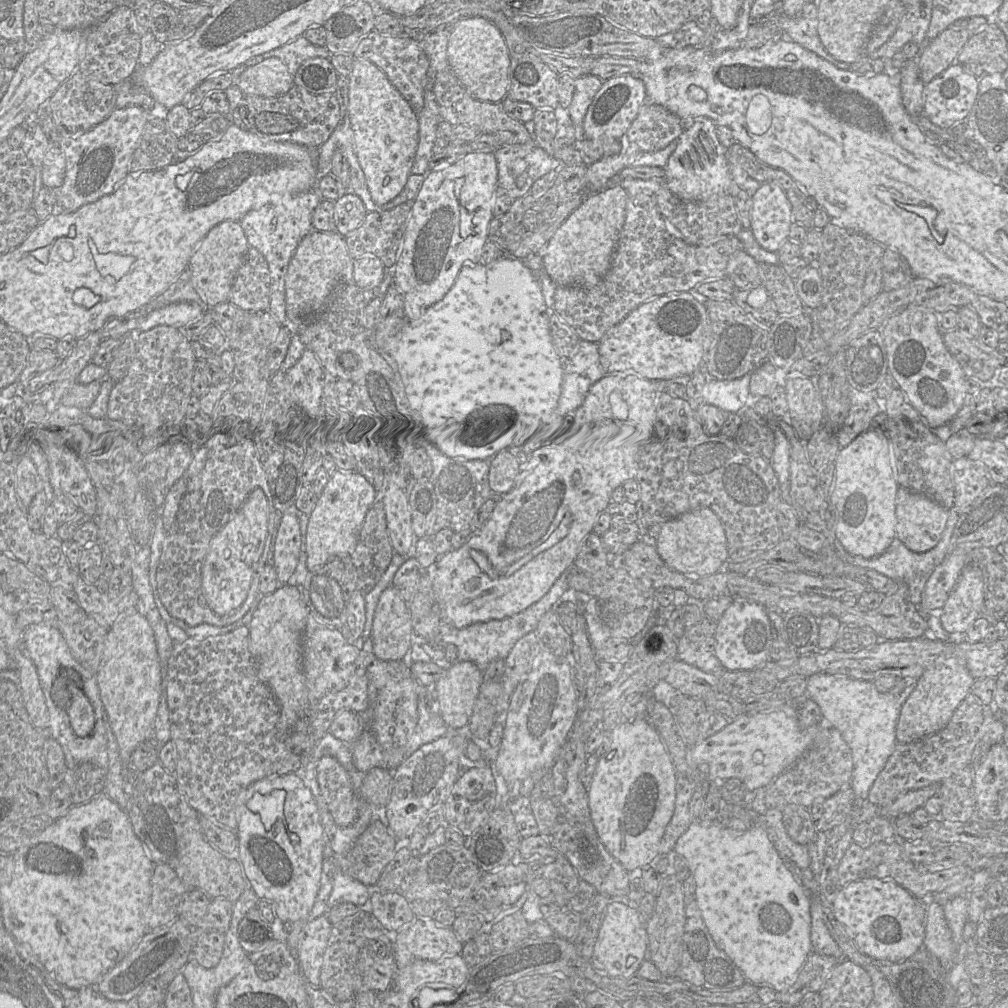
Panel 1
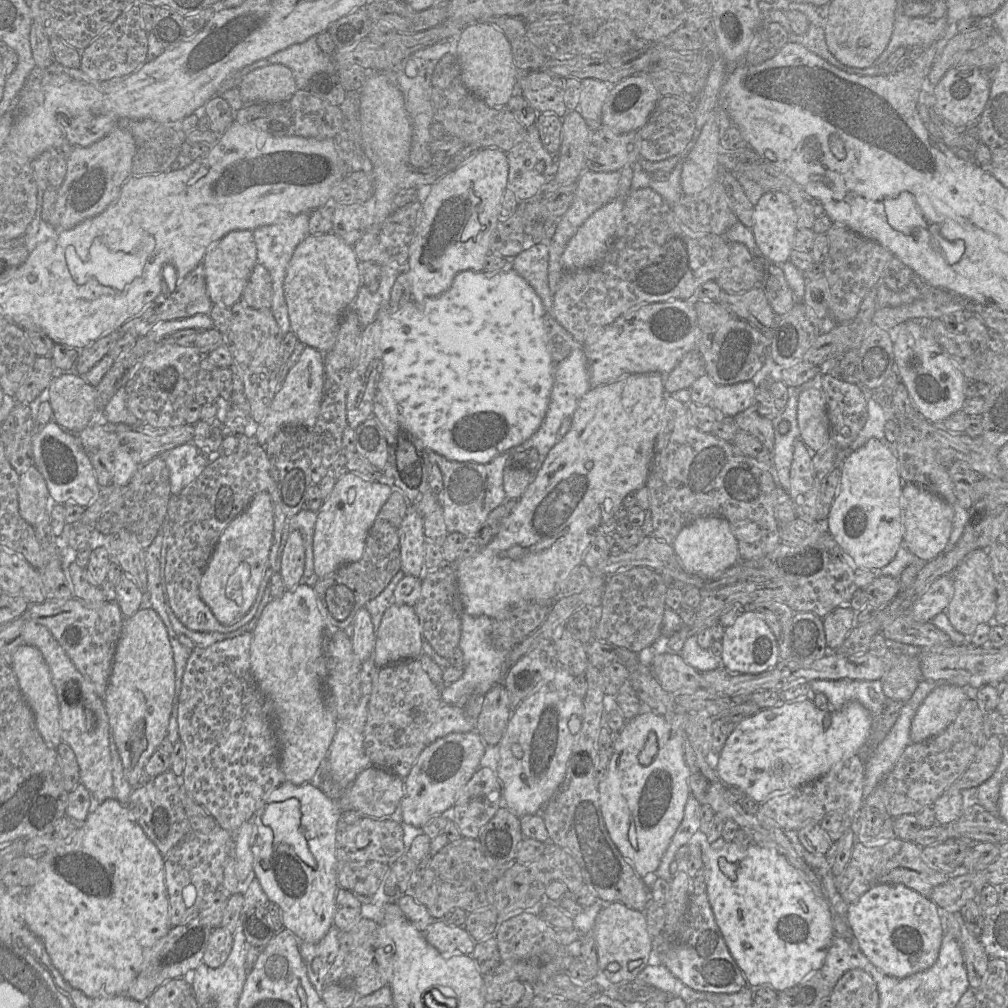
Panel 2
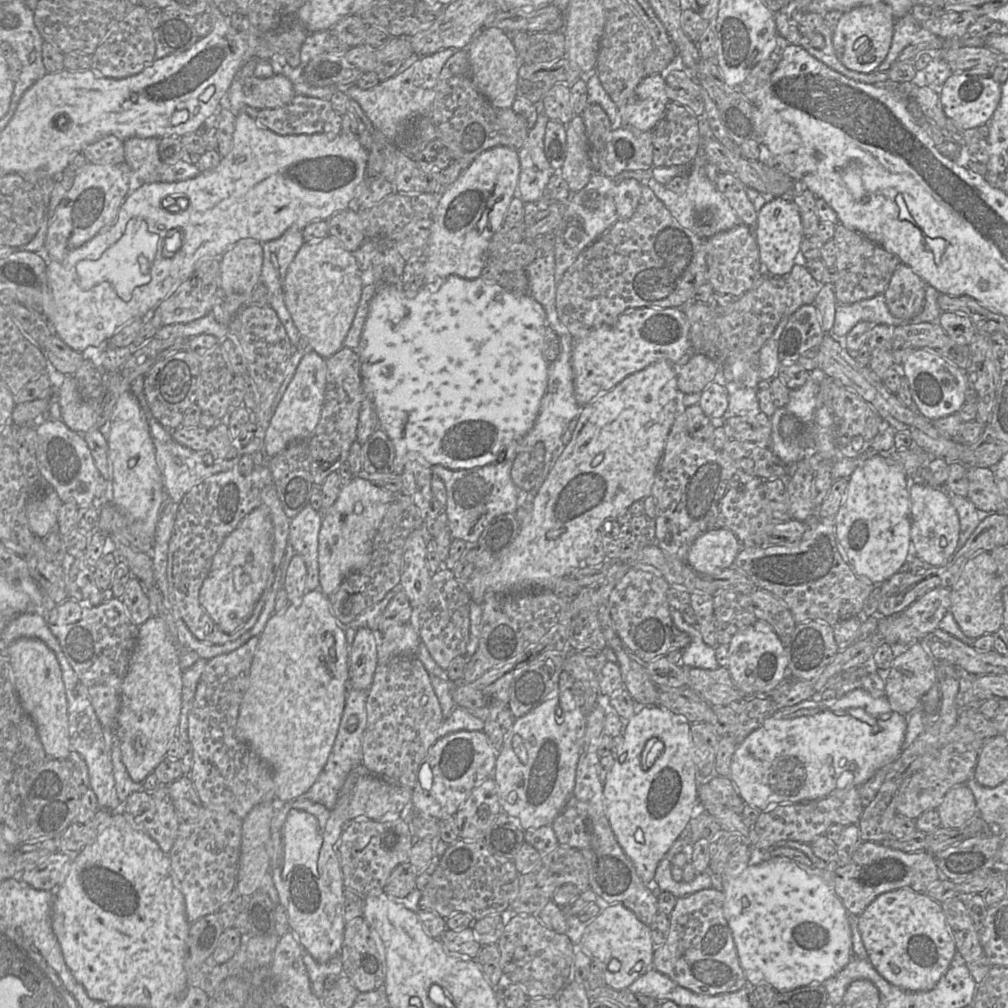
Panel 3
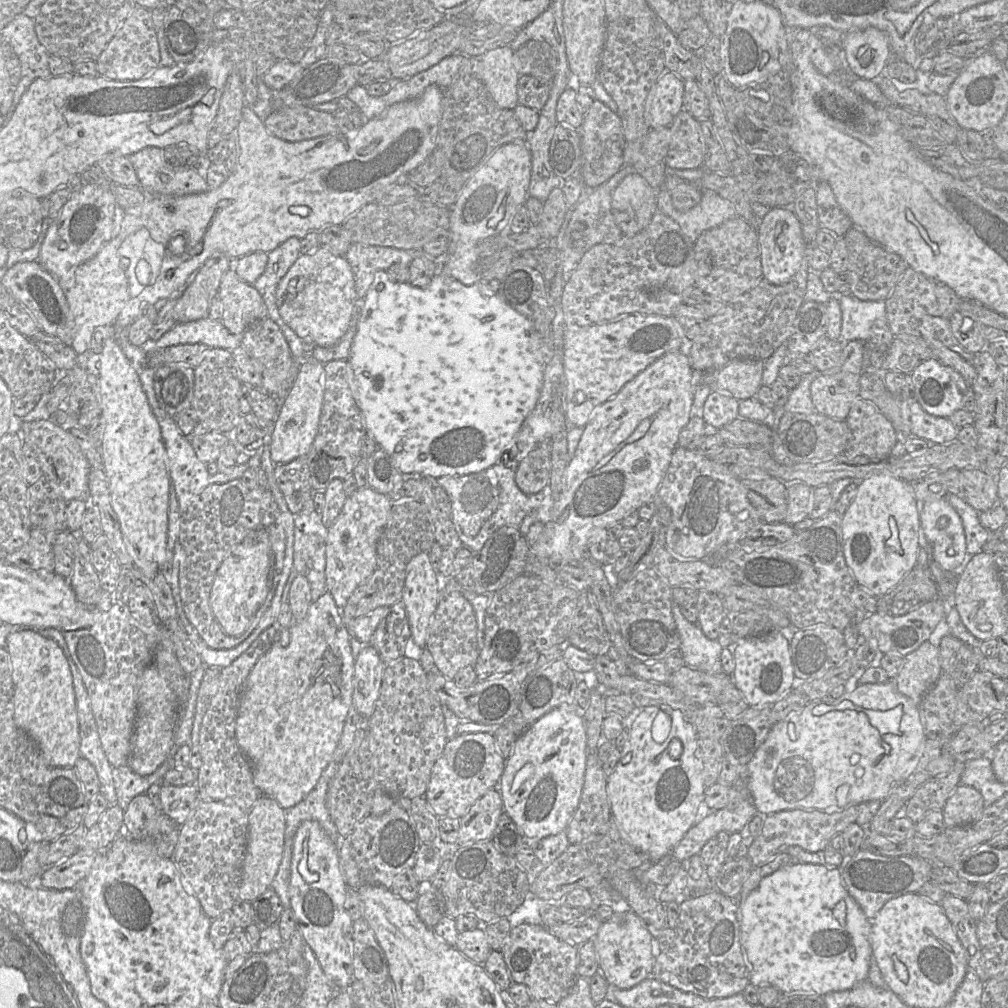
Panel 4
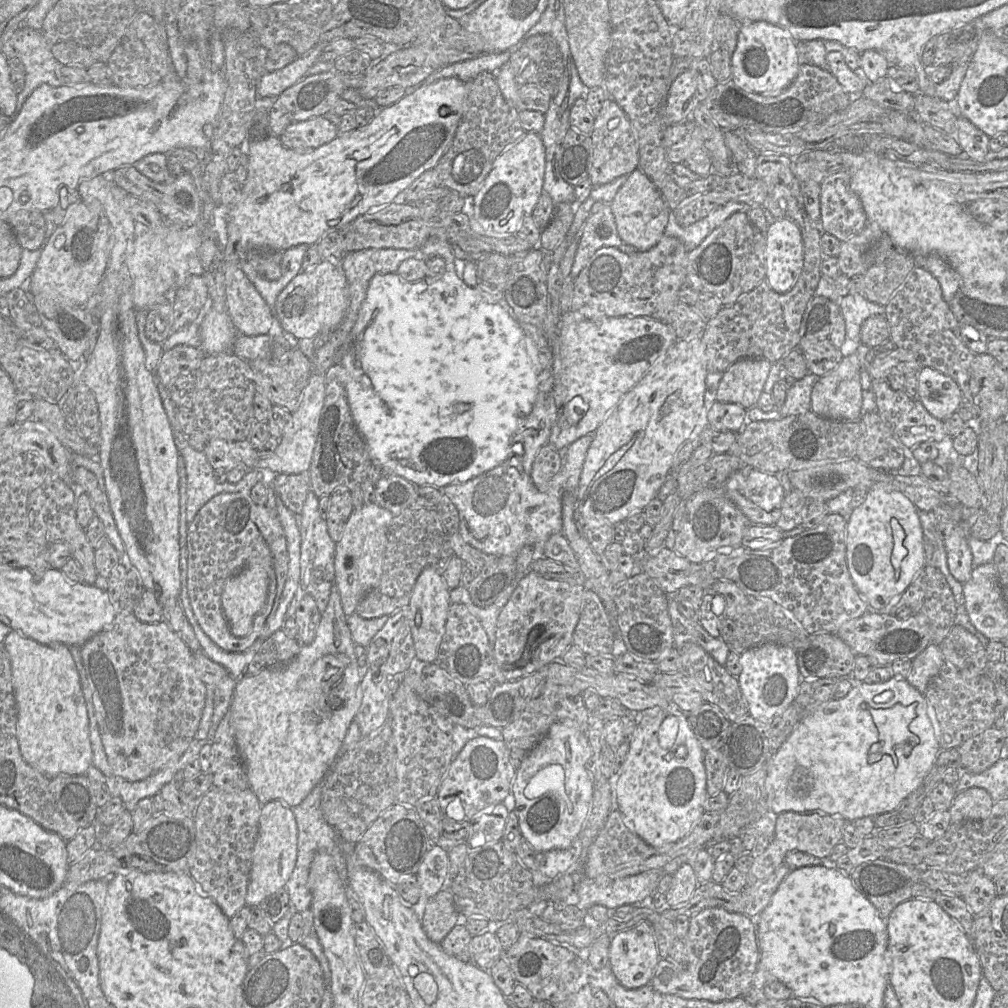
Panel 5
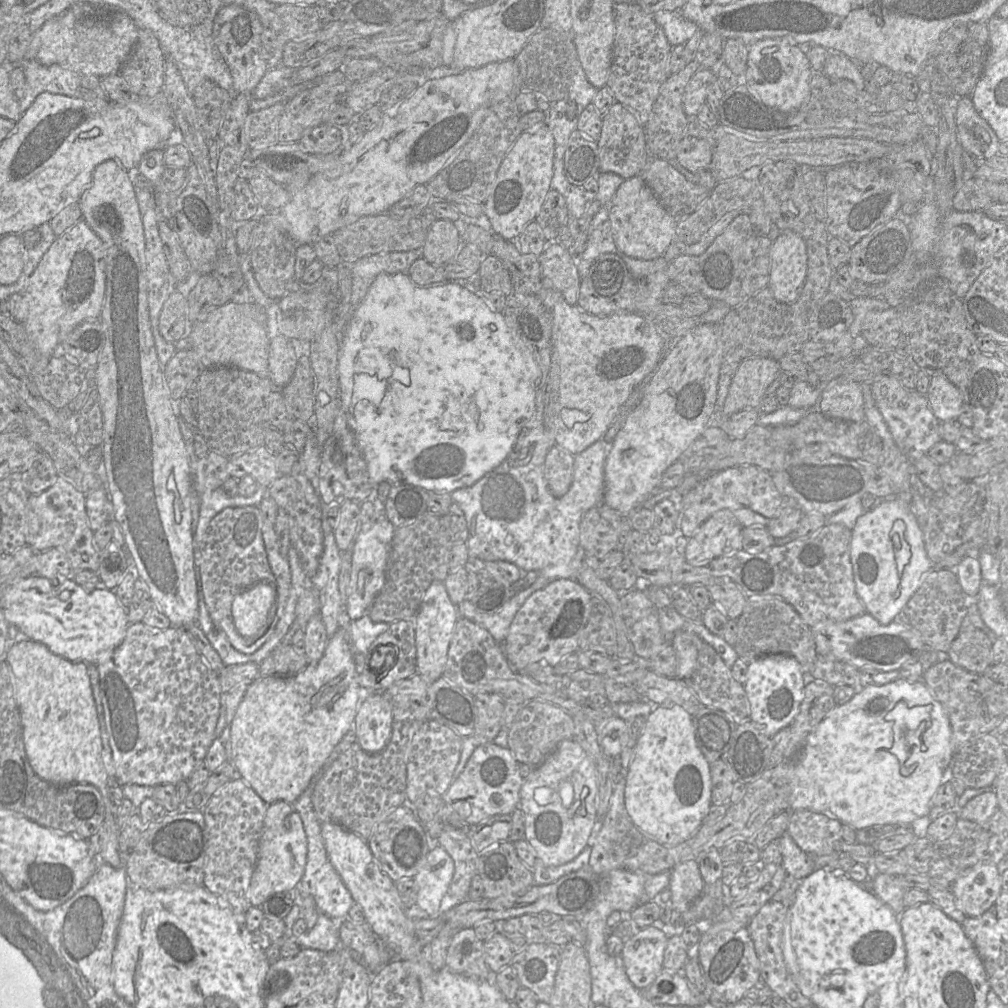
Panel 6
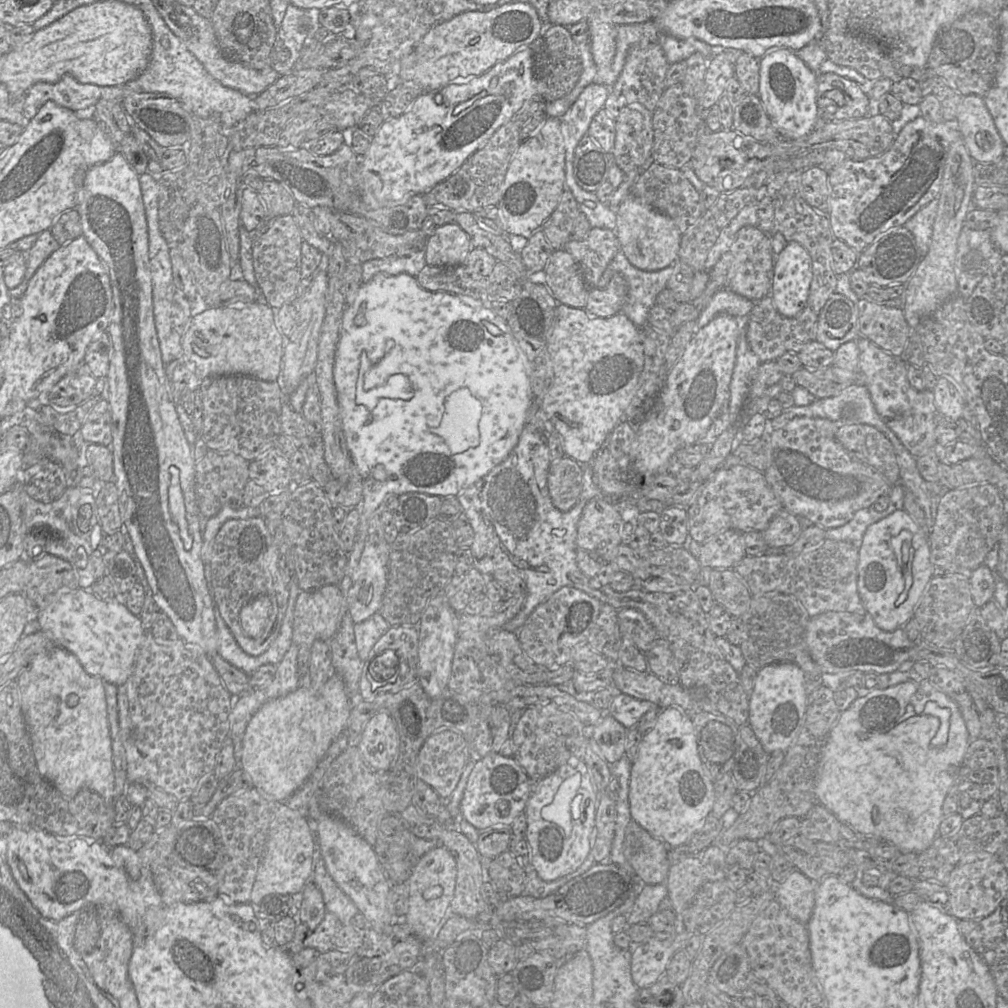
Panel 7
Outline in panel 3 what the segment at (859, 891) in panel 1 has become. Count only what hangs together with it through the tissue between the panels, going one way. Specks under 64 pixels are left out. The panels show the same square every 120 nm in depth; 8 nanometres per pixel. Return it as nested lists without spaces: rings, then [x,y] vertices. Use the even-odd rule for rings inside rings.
[[[899,888],[876,897],[858,916],[868,961],[889,983],[910,992],[932,989],[948,970],[956,946],[942,904],[923,892]]]

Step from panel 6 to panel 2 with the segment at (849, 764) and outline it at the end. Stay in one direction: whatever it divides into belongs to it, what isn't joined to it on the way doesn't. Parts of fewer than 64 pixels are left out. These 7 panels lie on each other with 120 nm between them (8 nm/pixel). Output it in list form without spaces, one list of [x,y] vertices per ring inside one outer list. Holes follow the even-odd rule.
[[[800,696],[771,708],[760,709],[738,722],[718,754],[716,773],[724,784],[738,786],[755,801],[762,803],[819,778],[842,759],[861,755],[871,741],[872,727],[870,714],[857,701],[847,703],[840,710],[824,711],[816,707],[812,700]]]

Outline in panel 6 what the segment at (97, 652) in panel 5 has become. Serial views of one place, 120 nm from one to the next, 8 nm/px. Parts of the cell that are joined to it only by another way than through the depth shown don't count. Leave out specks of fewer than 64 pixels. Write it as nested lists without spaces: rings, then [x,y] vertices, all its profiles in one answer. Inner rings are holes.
[[[143,622],[130,623],[122,643],[111,653],[107,661],[98,662],[96,666],[99,672],[100,698],[103,707],[105,726],[116,771],[114,780],[118,786],[126,784],[141,786],[175,785],[180,781],[186,780],[196,764],[205,758],[211,743],[216,738],[215,729],[220,715],[222,695],[217,674],[206,664],[186,630],[176,626],[159,629],[148,626]]]

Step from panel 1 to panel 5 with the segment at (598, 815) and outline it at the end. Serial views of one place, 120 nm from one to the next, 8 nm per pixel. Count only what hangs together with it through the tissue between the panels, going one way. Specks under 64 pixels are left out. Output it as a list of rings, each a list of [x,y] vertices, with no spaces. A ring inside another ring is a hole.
[[[671,704],[668,708],[654,706],[641,711],[641,721],[629,744],[629,751],[616,783],[618,810],[627,826],[649,845],[655,848],[673,846],[691,832],[705,813],[705,802],[709,795],[704,750],[692,731],[686,713],[676,704]]]

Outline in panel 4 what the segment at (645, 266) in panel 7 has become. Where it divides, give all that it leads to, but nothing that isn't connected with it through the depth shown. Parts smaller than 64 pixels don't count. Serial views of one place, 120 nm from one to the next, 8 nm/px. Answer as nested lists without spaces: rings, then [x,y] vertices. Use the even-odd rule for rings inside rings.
[[[636,171],[612,192],[612,214],[625,236],[635,236],[646,228],[657,210],[657,191]]]

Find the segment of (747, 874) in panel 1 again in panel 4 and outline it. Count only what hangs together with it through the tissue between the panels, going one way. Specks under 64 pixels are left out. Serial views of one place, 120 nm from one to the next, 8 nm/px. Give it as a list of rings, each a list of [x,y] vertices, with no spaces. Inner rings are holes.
[[[811,863],[786,865],[765,876],[758,887],[738,902],[741,945],[749,963],[749,983],[773,986],[780,992],[814,992],[821,996],[844,991],[868,979],[872,948],[871,920],[846,890],[838,867]]]

